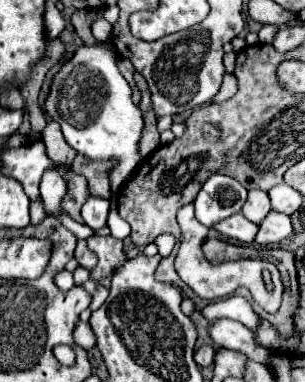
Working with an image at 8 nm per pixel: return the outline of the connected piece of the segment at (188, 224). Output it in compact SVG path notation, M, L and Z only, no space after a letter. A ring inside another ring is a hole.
M186 204L178 210L178 224L182 228L182 240L180 250L174 261L174 267L178 276L202 298L202 300L216 300L216 298L224 298L228 294L234 294L238 288L248 288L252 294L252 300L256 304L260 304L266 312L274 314L278 310L280 298L282 298L282 282L280 282L280 274L276 270L274 264L270 264L268 260L254 259L239 259L236 261L225 261L218 264L211 264L204 256L202 242L206 240L208 228L198 224L198 220L194 220L194 206ZM262 270L270 270L272 274L272 282L274 282L274 290L266 290L264 282L262 282Z

